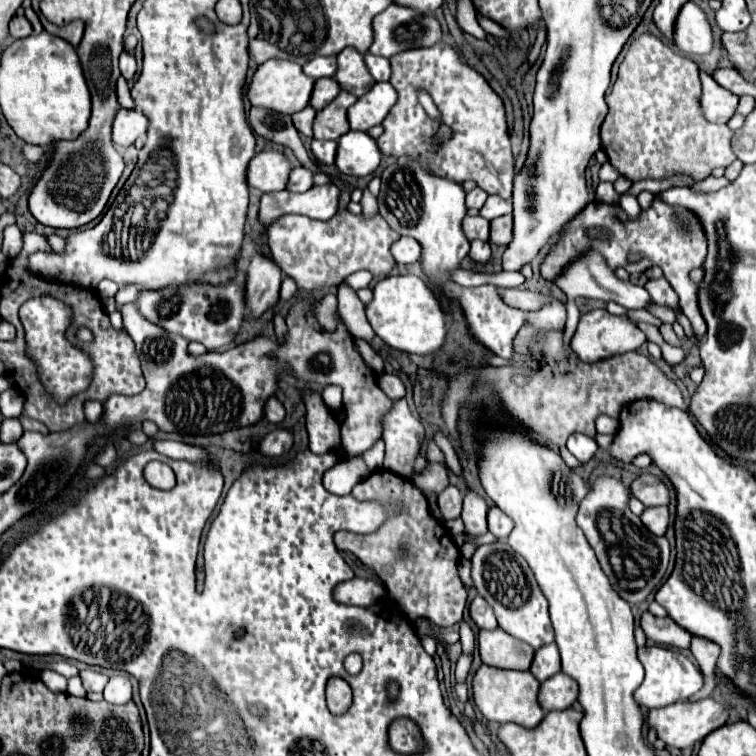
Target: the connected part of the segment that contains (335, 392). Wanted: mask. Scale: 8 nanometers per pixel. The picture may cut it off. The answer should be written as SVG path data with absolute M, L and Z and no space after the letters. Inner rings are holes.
M326 386L322 392L322 398L328 404L328 408L342 406L342 390L338 390L338 386Z

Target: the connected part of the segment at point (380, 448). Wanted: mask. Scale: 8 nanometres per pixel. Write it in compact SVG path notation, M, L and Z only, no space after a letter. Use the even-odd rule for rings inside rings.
M380 438L368 452L364 452L364 460L370 470L380 470L382 460L384 460L384 440Z

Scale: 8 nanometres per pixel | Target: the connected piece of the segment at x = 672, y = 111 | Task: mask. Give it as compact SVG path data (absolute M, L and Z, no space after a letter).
M646 32L632 40L628 54L624 56L616 82L606 96L608 114L600 126L602 150L606 150L608 162L620 172L620 176L638 182L638 180L664 180L676 174L688 176L692 180L704 180L714 168L730 166L736 156L732 154L732 130L728 126L718 126L708 122L700 110L700 78L698 66L688 56L676 54L668 44L658 36Z

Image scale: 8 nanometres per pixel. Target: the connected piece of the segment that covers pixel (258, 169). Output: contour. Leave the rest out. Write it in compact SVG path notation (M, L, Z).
M278 150L258 152L248 162L246 182L252 188L258 188L262 192L276 192L284 190L290 174L290 162L288 158Z

